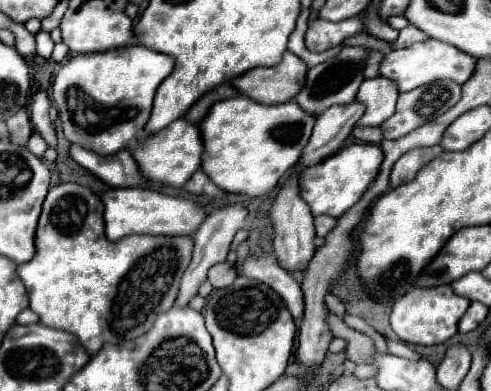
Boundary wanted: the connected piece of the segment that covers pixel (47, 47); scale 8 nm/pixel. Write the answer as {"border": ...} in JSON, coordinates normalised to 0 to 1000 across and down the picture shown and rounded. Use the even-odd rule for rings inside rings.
{"border":[[[86,77],[86,82],[73,87],[73,123],[77,123],[77,138],[81,138],[86,148],[102,148],[102,143],[106,143],[110,107],[106,107],[106,97],[102,97],[98,82]]]}

